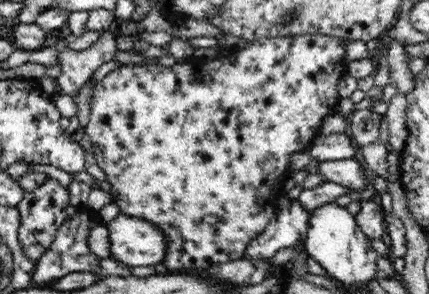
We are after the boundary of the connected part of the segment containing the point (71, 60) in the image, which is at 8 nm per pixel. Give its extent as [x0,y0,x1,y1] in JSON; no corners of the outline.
[56,30,118,97]

